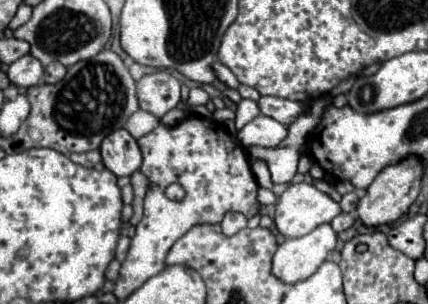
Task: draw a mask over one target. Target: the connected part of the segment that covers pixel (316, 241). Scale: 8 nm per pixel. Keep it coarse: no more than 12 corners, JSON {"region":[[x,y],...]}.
{"region":[[320,224],[284,240],[272,276],[284,284],[308,280],[336,248],[336,232]]}

